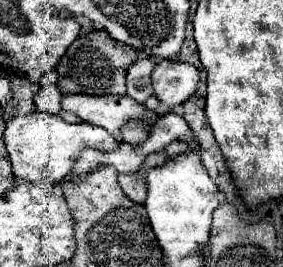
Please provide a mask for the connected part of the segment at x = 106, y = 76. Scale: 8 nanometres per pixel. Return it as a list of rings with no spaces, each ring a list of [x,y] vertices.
[[[92,31],[78,37],[66,55],[60,59],[58,87],[62,93],[88,93],[88,95],[126,95],[126,69],[138,59],[136,49],[112,41],[104,31]]]

